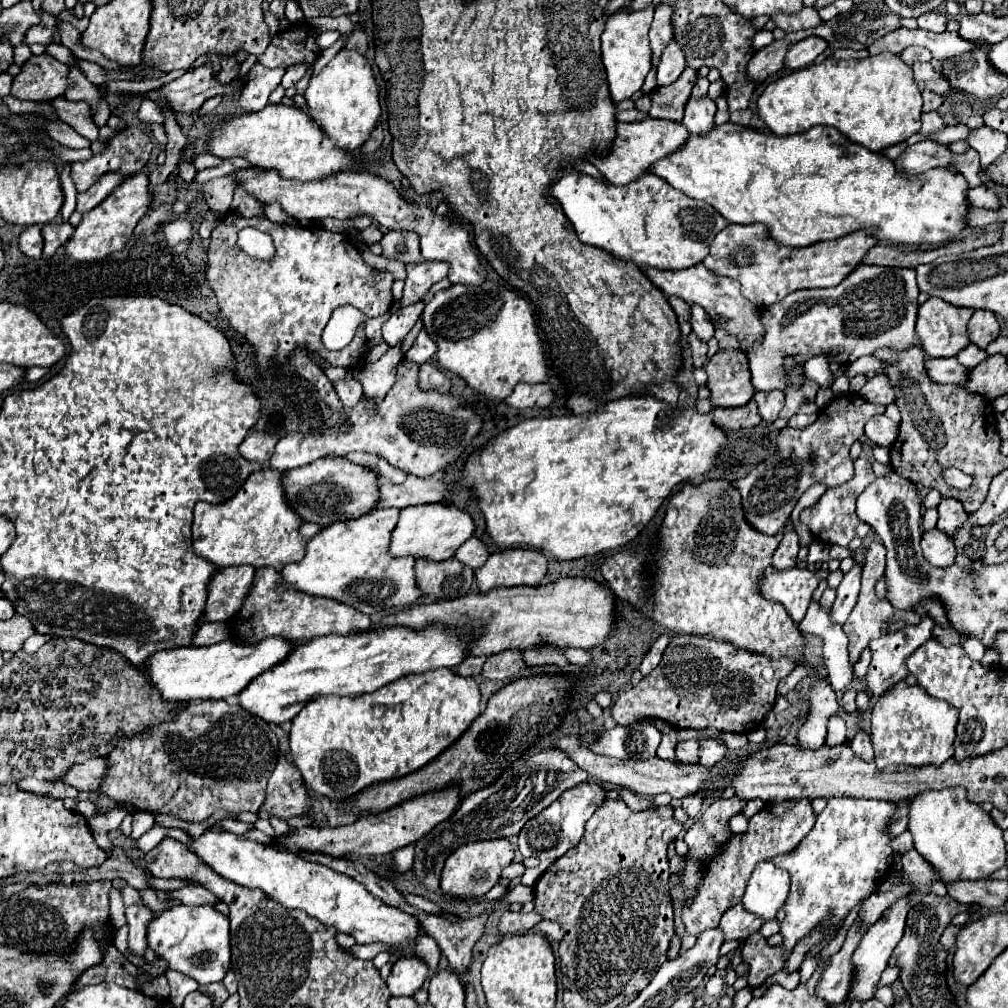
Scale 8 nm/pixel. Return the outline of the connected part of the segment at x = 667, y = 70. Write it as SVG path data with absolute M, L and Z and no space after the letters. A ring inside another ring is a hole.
M671 41L665 53L661 55L661 61L657 67L657 83L671 85L681 75L683 69L685 69L685 61L683 61L681 49L677 49L677 43Z

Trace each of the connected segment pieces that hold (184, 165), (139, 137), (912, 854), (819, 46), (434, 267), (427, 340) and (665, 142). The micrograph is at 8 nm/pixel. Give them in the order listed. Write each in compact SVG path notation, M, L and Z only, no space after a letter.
M179 159L179 163L177 163L177 171L179 171L179 175L181 175L183 181L191 181L193 175L197 173L193 161L185 161L185 159Z
M125 127L109 141L103 153L83 163L71 163L71 179L77 191L87 191L107 171L119 171L123 175L139 173L149 161L151 149L153 143L149 135L139 127Z
M915 849L903 853L903 871L907 879L913 879L913 883L917 883L917 887L937 881L933 867L929 867L929 863Z
M805 37L797 43L793 43L785 55L785 67L787 69L801 69L805 65L811 65L817 59L817 55L827 49L827 45L829 43L821 37Z
M421 261L417 265L405 265L405 271L407 271L405 289L403 289L403 297L399 299L399 305L403 305L403 307L421 301L425 297L425 293L429 291L429 287L447 275L449 265Z
M425 329L417 335L417 339L415 339L415 343L413 343L413 347L407 351L407 359L409 361L415 361L417 365L423 365L423 363L427 363L433 355L435 355L435 343L433 343L433 339L425 333Z
M645 119L641 123L617 123L617 137L613 141L613 149L605 157L589 157L589 163L593 163L605 179L609 179L613 185L627 185L631 181L637 181L645 173L651 171L651 165L659 159L669 157L671 153L685 147L689 139L689 131L681 121L669 121L669 119Z

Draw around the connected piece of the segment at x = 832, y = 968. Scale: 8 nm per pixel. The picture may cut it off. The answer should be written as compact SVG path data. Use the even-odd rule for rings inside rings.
M851 925L847 939L841 947L841 951L837 955L831 955L829 961L823 959L823 973L821 979L817 983L815 995L819 999L823 999L827 1005L835 1005L835 1003L843 1003L845 995L849 993L849 975L853 975L851 971L851 963L849 963L849 955L853 953L853 947L857 947L857 939L861 939L861 935L865 931L855 931L857 927Z

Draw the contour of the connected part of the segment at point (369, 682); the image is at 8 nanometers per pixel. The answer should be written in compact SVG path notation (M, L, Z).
M429 625L421 631L409 627L389 627L359 635L329 635L297 645L285 661L257 675L239 695L239 705L265 719L283 725L303 709L303 705L321 695L359 695L405 677L409 673L425 673L439 667L455 667L465 659L467 651L457 635L441 625Z

